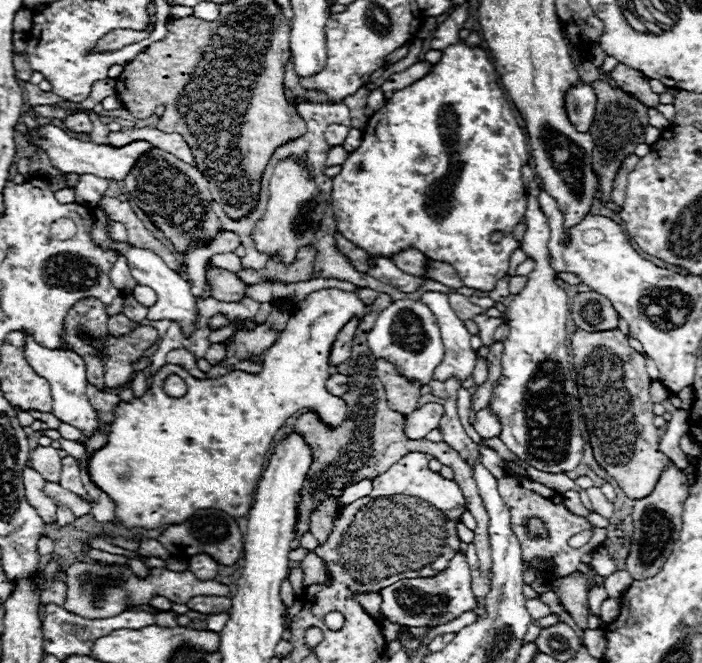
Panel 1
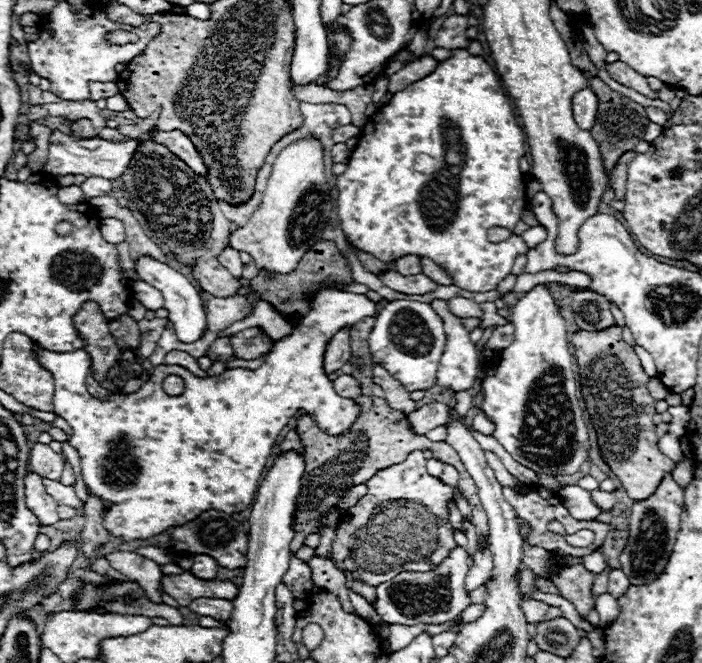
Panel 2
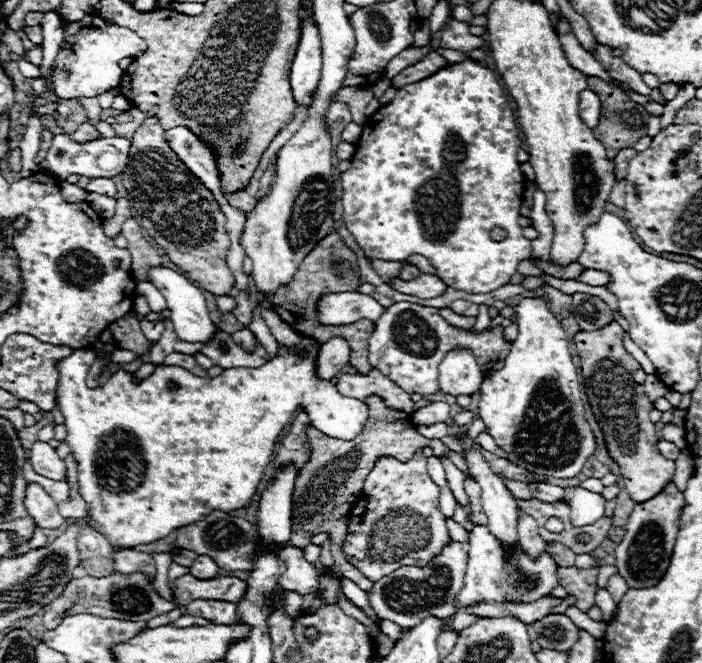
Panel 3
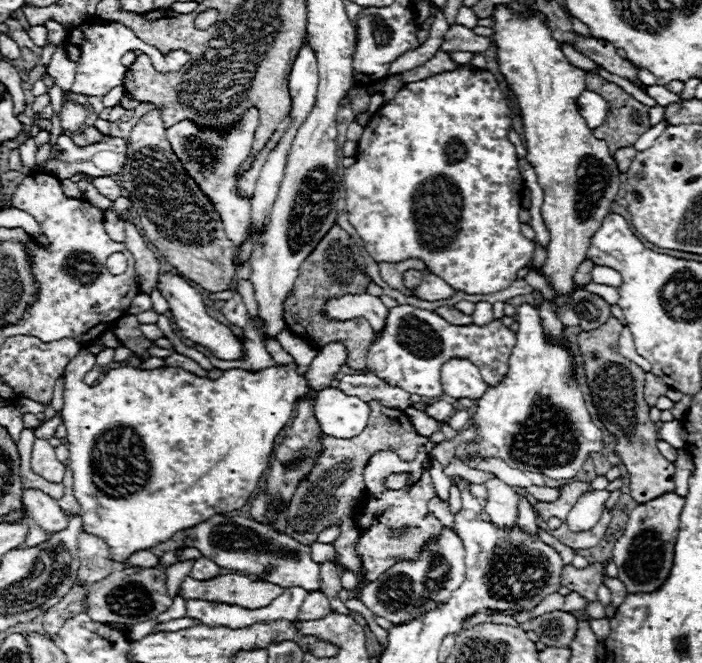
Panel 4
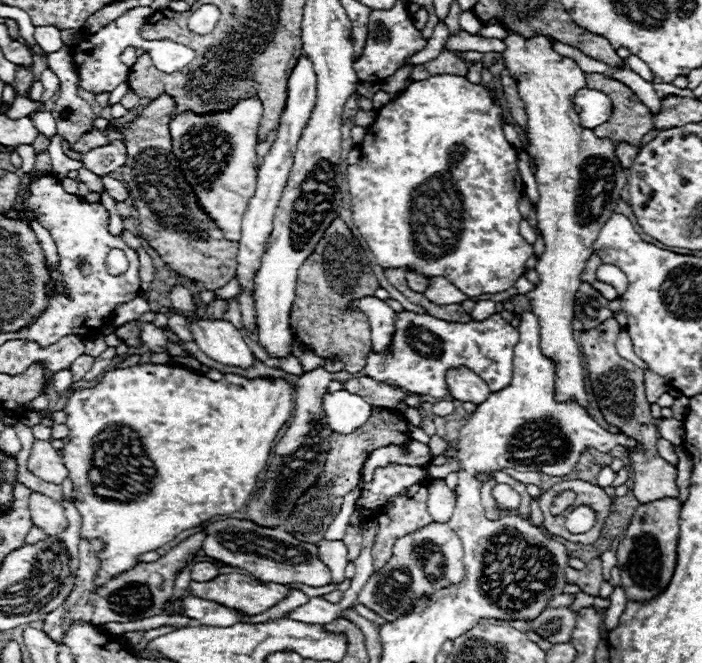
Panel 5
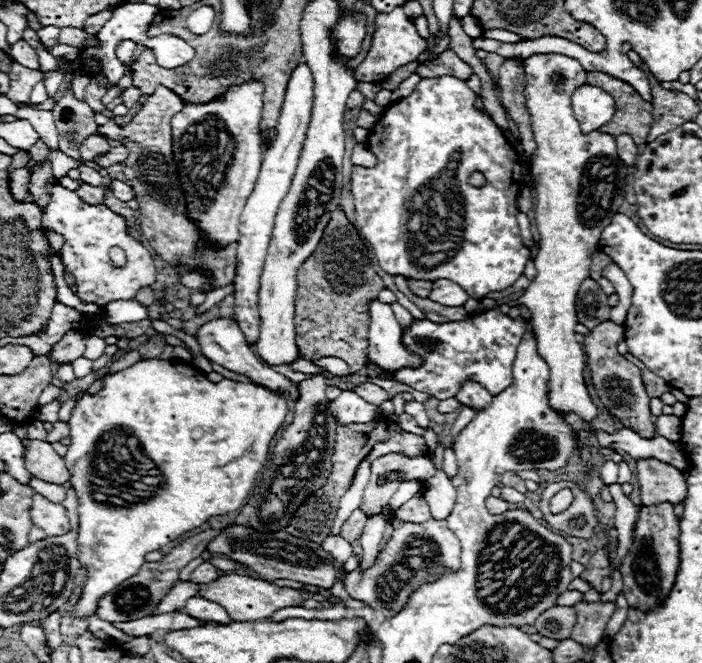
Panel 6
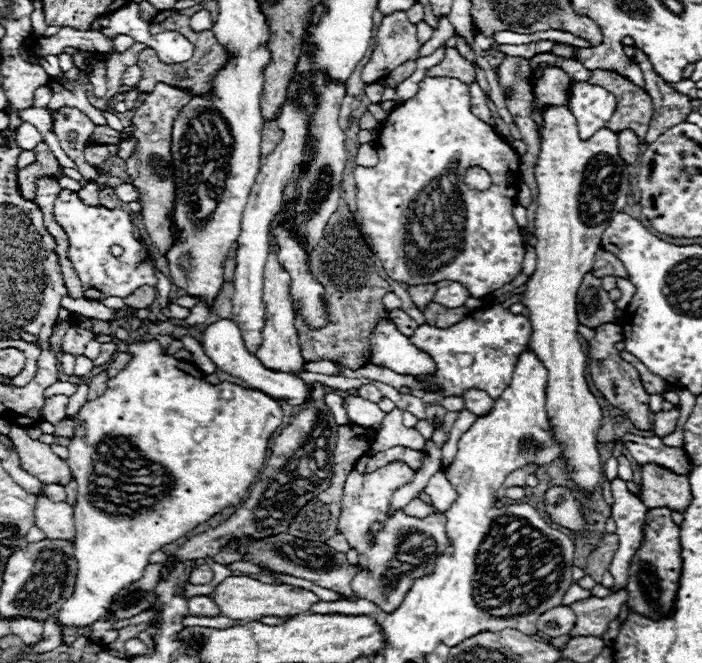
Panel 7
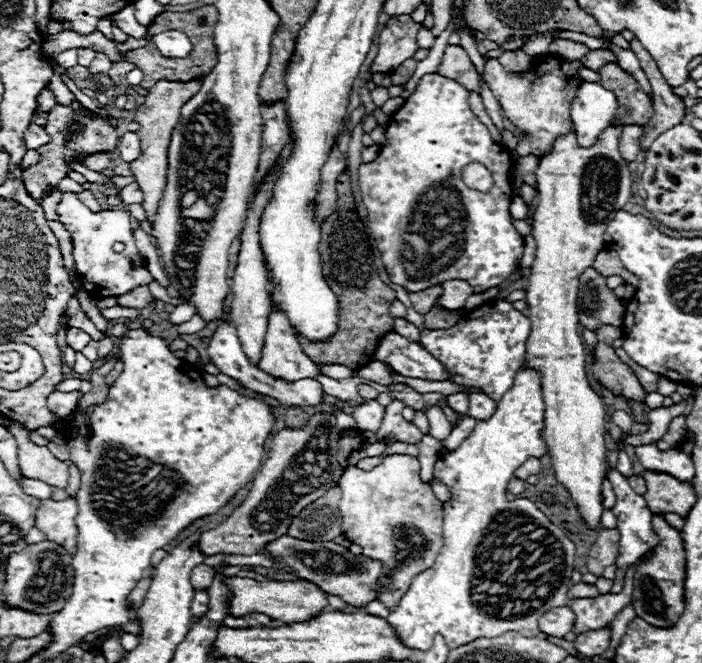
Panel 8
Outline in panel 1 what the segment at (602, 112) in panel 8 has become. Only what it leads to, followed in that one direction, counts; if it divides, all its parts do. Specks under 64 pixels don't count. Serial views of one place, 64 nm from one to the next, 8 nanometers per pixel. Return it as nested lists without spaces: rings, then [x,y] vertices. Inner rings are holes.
[[[578,82],[564,94],[564,108],[570,124],[578,132],[588,132],[596,112],[596,94],[590,84]]]

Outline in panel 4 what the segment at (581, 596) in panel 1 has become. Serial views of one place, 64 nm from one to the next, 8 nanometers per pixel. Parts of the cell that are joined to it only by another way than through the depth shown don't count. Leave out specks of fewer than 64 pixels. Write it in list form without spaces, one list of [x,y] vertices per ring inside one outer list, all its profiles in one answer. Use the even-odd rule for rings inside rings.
[[[590,564],[588,568],[580,570],[574,566],[564,566],[562,570],[562,586],[572,592],[578,592],[588,602],[596,600],[596,590],[602,584],[602,564]]]

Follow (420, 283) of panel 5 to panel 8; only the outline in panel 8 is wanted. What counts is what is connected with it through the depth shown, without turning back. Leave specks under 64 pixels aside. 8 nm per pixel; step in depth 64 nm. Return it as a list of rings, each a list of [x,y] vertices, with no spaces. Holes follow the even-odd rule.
[[[432,286],[432,288],[426,288],[426,290],[420,290],[420,292],[412,292],[410,294],[410,300],[416,308],[416,312],[420,314],[426,314],[436,302],[438,302],[438,296],[440,296],[442,288],[440,286]]]

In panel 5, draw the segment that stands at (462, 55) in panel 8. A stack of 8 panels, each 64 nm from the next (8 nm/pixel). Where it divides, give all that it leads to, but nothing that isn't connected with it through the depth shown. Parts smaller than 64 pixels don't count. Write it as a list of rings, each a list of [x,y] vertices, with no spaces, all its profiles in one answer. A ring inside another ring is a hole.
[[[440,52],[438,58],[422,64],[422,66],[414,66],[410,78],[412,80],[426,80],[430,76],[436,76],[436,74],[468,74],[468,66],[454,54],[454,52]]]

